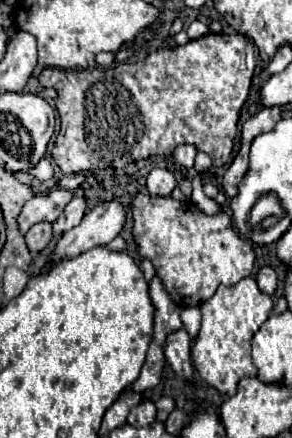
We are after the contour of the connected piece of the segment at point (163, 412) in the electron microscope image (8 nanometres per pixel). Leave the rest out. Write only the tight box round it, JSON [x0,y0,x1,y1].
[157,397,175,421]

